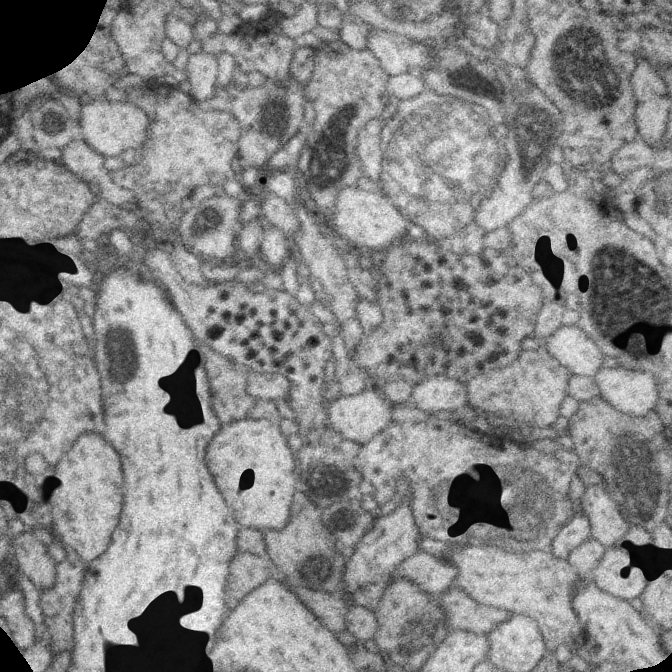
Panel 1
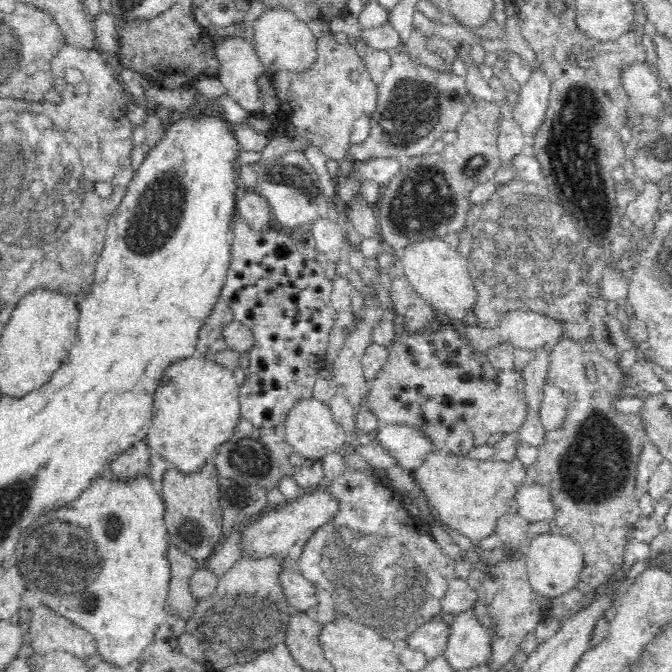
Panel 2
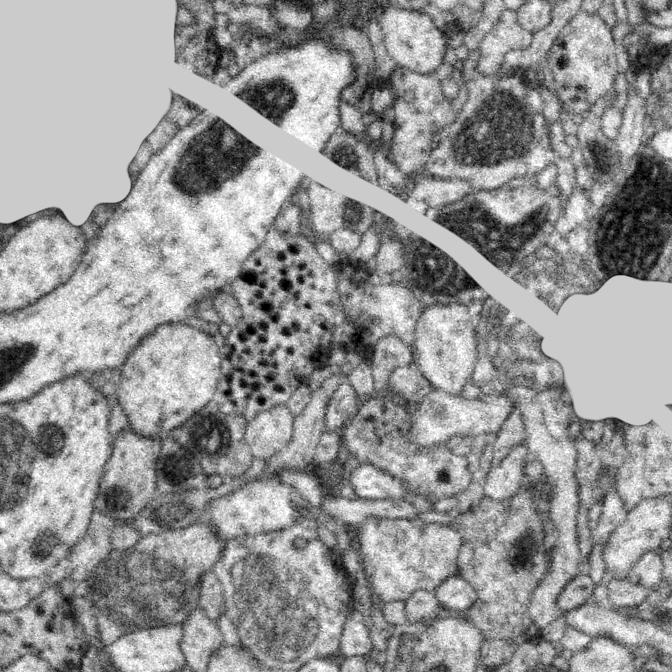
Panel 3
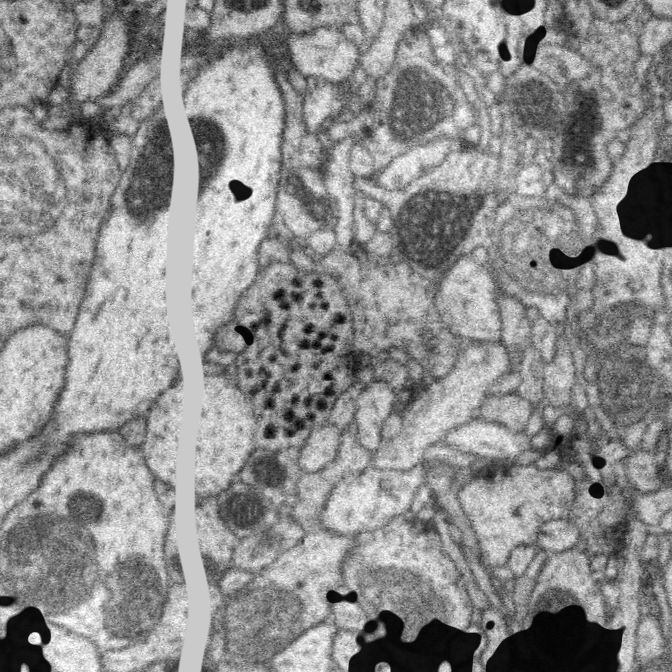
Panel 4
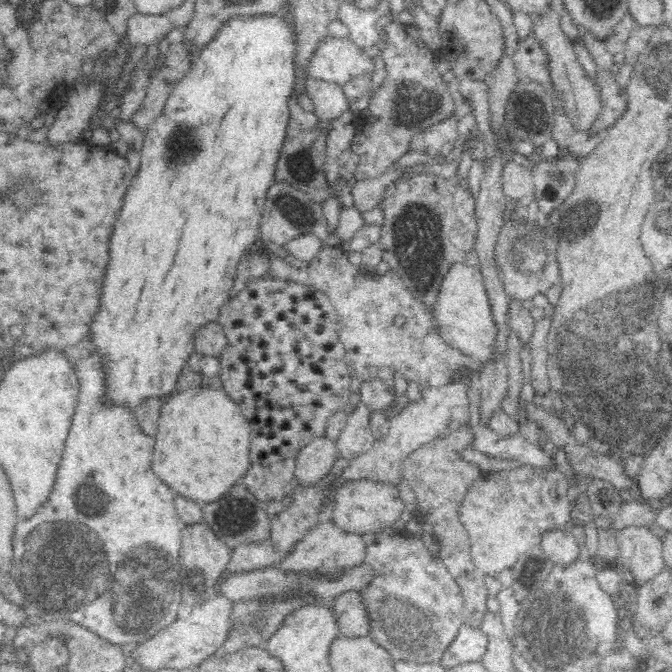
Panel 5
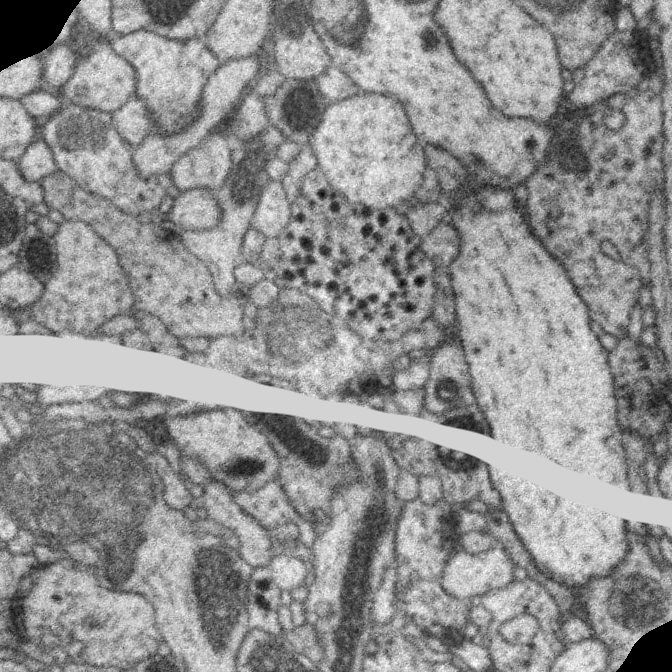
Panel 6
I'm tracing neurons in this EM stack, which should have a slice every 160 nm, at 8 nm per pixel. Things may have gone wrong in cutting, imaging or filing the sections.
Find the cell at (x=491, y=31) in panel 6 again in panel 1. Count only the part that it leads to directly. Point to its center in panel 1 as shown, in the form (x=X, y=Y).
(x=87, y=501)

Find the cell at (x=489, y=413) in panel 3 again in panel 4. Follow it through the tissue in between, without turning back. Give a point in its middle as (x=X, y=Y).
(x=453, y=400)

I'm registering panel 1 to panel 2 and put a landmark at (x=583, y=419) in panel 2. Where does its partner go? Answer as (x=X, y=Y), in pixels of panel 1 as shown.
(x=586, y=264)

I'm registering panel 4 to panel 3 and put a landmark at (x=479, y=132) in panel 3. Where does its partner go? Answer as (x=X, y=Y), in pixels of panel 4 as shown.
(x=404, y=109)

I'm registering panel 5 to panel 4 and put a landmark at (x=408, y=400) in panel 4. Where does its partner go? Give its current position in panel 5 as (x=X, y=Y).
(x=396, y=400)

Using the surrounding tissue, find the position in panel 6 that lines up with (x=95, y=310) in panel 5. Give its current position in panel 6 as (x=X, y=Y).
(x=543, y=200)

